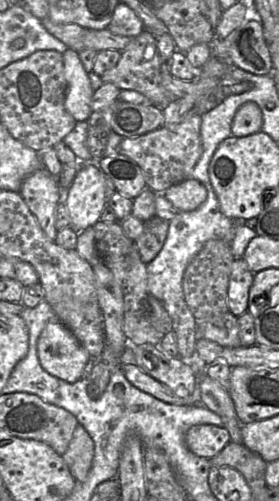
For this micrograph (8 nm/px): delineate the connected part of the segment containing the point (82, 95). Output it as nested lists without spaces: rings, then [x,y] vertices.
[[[68,48],[63,52],[64,75],[67,82],[65,109],[77,122],[90,117],[94,93],[91,82],[77,51]]]

